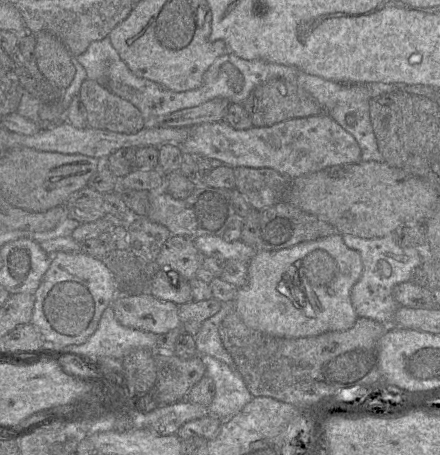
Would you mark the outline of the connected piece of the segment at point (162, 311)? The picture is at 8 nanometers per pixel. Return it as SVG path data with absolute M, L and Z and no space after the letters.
M117 295L111 307L118 322L128 328L160 335L182 327L178 306L152 295Z

